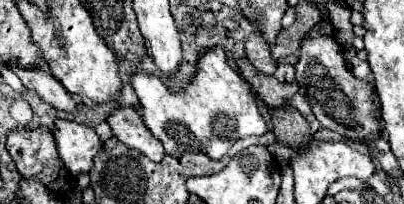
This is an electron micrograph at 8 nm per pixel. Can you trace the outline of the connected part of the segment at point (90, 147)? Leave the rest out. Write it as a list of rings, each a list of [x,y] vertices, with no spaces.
[[[55,120],[55,142],[59,156],[73,176],[89,172],[95,154],[101,150],[101,140],[91,126],[71,120]]]

